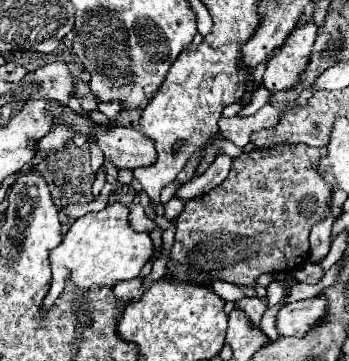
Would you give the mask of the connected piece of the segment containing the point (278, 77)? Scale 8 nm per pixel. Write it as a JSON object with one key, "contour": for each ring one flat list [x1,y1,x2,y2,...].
{"contour":[[308,19,298,25,278,47,278,53,268,61,262,85,270,91,290,89,298,83,298,75,308,63,312,43,316,39,316,23]]}

